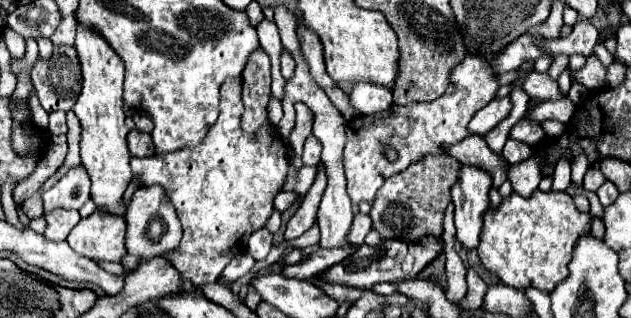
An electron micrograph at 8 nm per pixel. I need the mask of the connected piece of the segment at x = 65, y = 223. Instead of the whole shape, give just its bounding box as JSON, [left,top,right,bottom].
[44,210,80,240]

